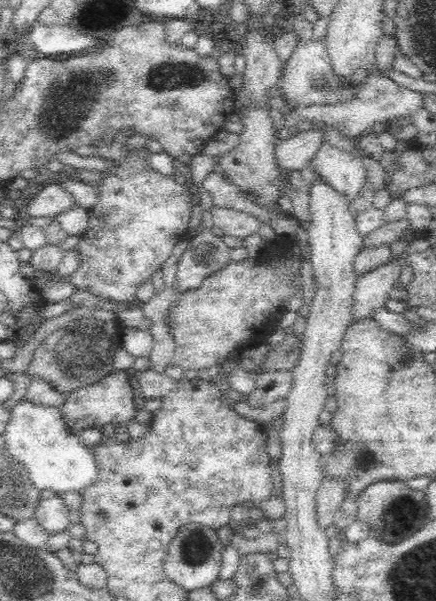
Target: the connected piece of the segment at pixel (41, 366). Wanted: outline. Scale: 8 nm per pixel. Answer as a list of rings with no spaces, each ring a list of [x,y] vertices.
[[[88,315],[64,329],[53,331],[32,354],[30,363],[22,375],[42,379],[55,391],[69,394],[77,389],[92,385],[113,371],[116,348],[121,344],[118,317],[100,321]]]

